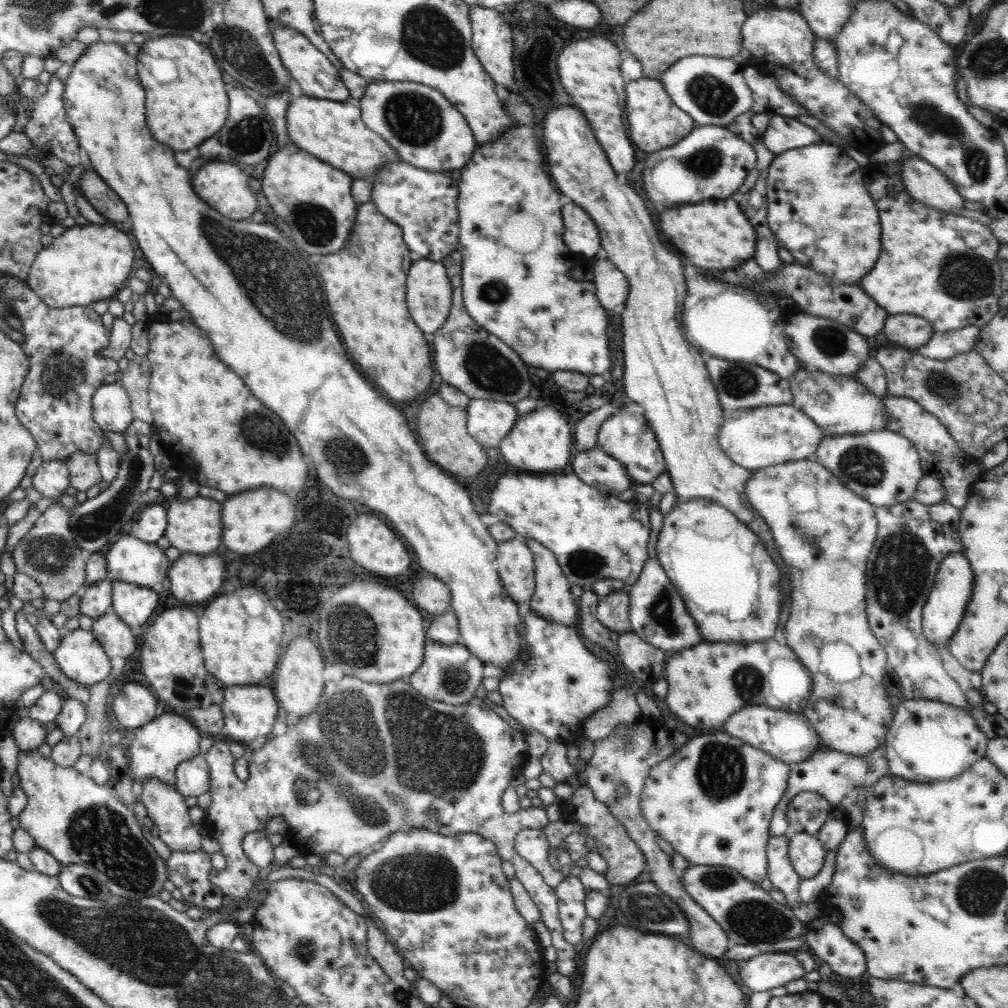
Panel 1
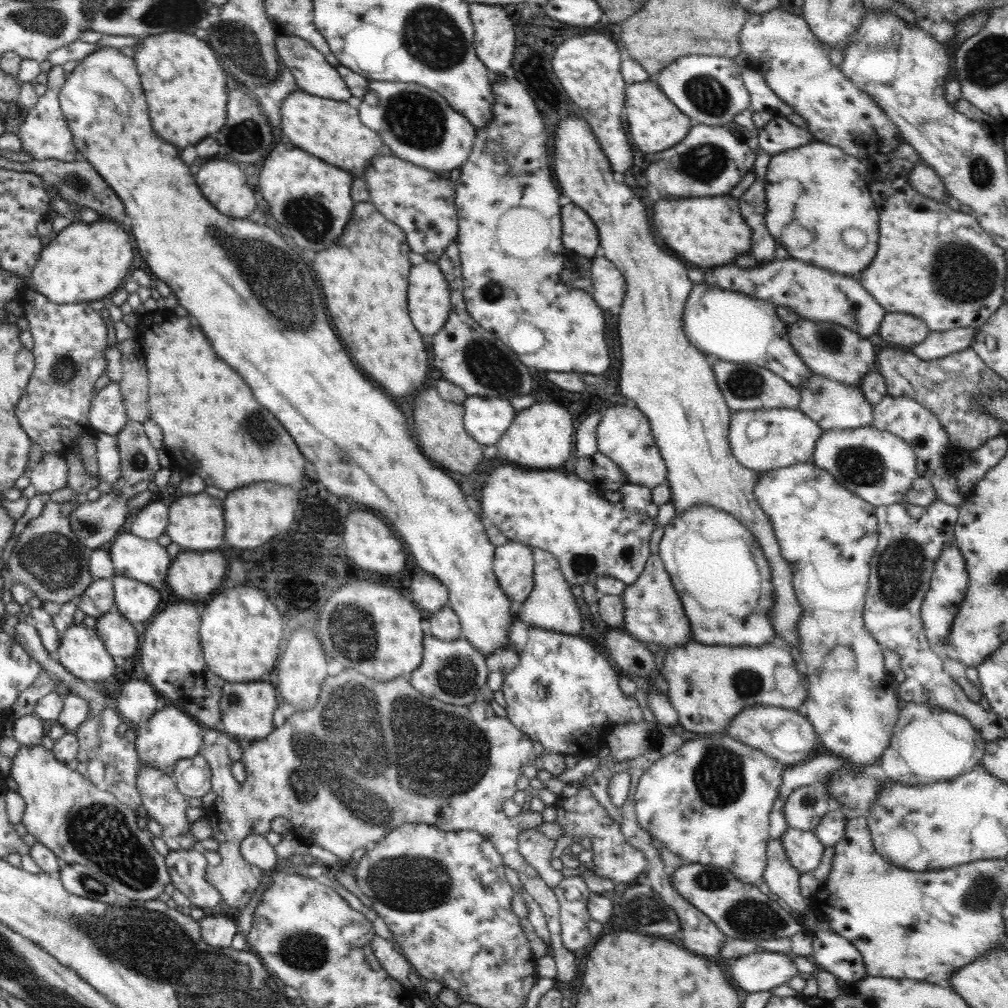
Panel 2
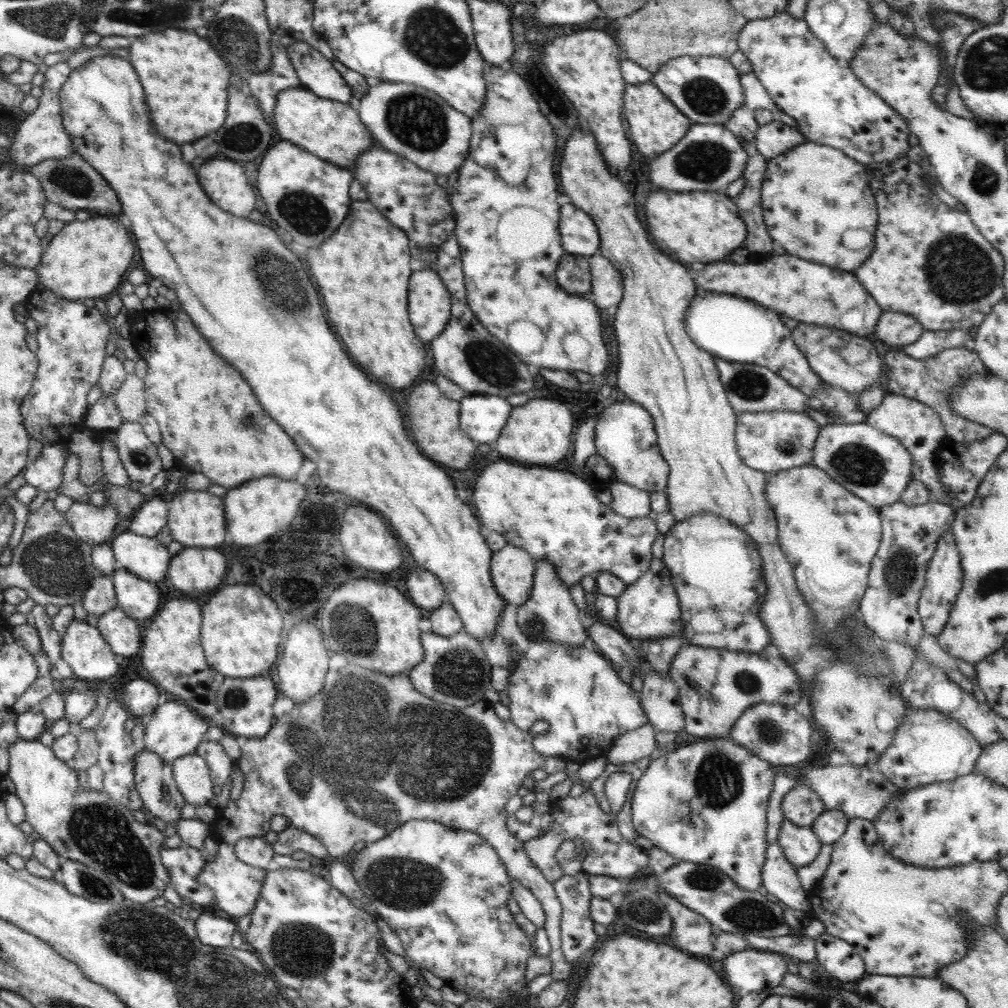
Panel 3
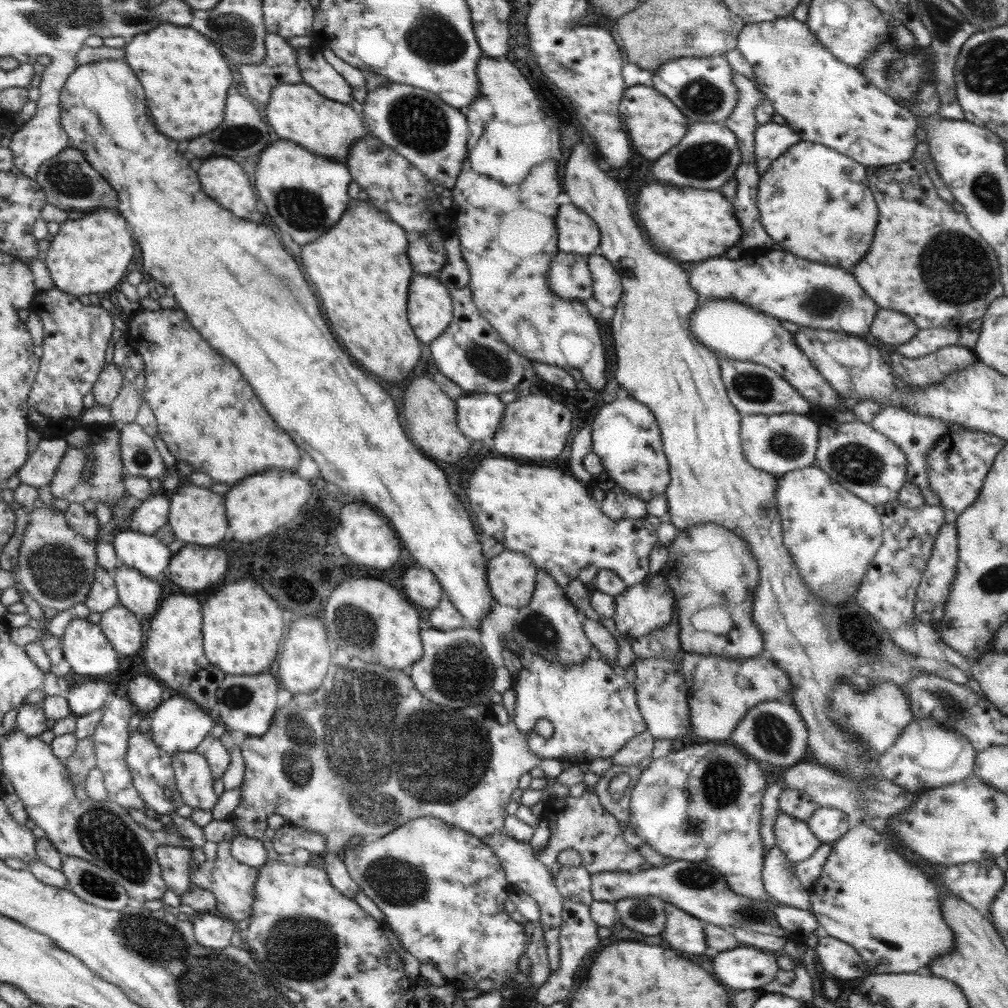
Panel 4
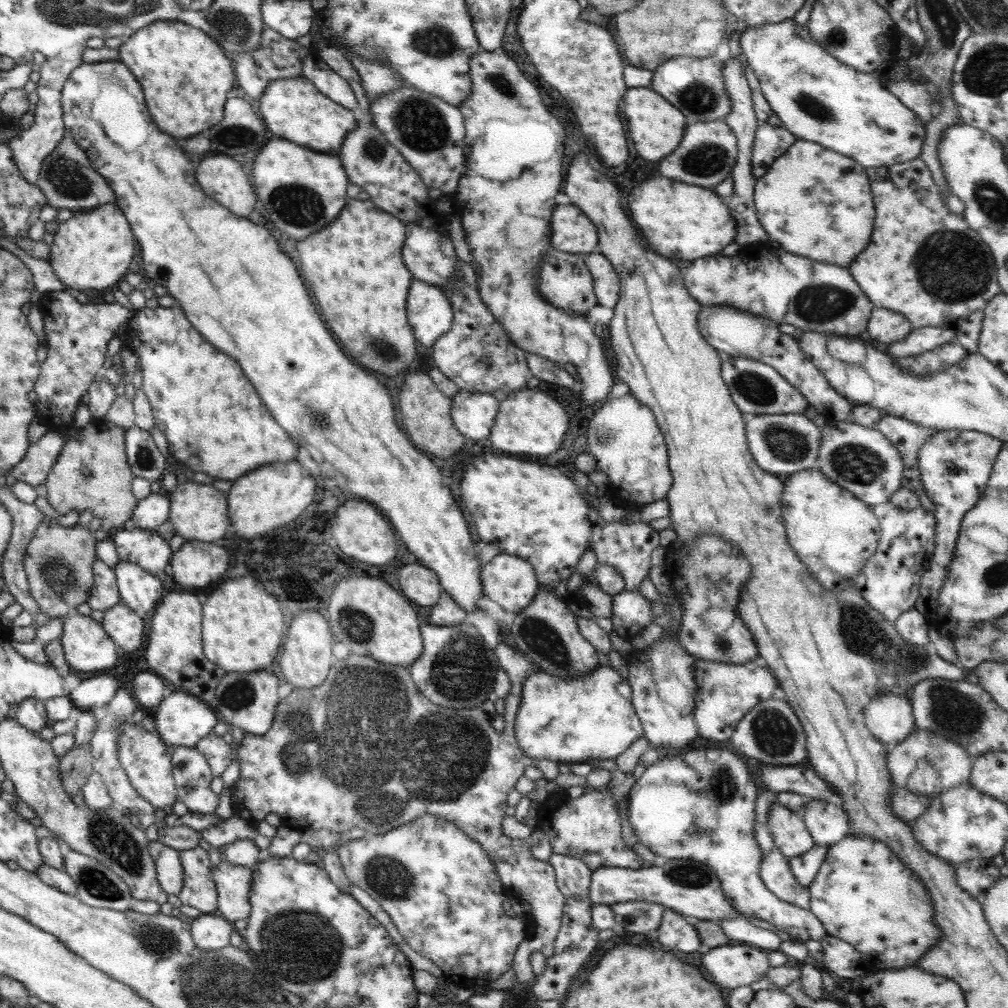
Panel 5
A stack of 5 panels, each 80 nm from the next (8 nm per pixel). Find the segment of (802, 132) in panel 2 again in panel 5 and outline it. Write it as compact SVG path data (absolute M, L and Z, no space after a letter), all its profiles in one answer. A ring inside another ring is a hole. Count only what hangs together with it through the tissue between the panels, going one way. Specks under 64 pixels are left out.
M766 122L759 124L751 158L752 175L758 179L766 174L770 165L797 140L789 130L780 125L772 126Z

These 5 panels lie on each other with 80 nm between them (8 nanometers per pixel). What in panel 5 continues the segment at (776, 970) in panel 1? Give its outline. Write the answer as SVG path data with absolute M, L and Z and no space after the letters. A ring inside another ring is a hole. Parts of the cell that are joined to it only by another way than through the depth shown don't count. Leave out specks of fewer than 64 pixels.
M734 943L711 948L702 956L702 966L710 978L726 988L748 986L767 976L767 952L761 948Z

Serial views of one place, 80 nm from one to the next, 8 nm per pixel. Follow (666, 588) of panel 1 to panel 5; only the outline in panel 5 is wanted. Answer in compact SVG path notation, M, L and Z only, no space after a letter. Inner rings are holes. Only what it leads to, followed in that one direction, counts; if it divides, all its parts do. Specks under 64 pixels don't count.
M639 590L626 591L612 595L613 631L624 640L632 640L646 628L650 622L660 621L652 617L652 602L646 601Z

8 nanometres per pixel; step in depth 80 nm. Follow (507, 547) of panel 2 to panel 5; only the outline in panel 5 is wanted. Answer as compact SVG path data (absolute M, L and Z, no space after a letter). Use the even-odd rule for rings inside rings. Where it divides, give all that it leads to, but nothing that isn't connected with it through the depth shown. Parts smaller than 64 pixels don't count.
M500 553L480 570L484 595L504 611L518 615L538 593L538 579L525 559Z

